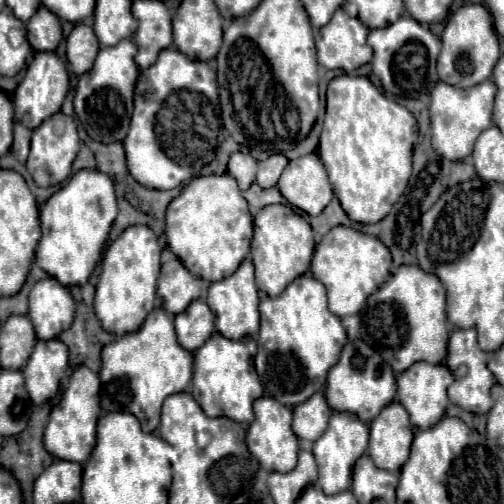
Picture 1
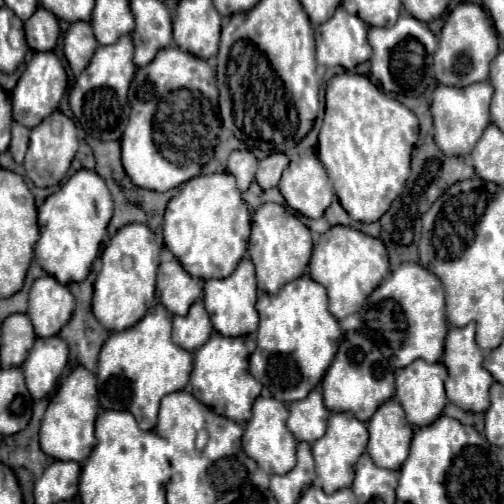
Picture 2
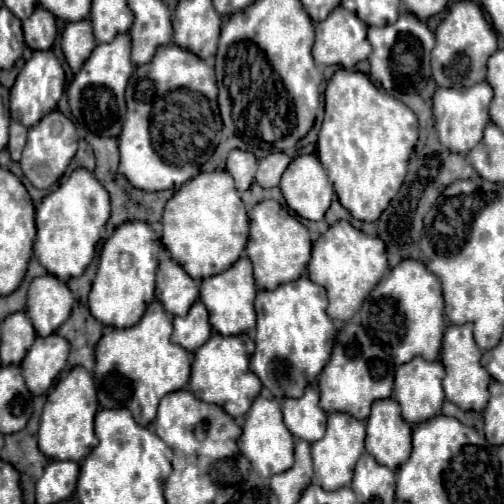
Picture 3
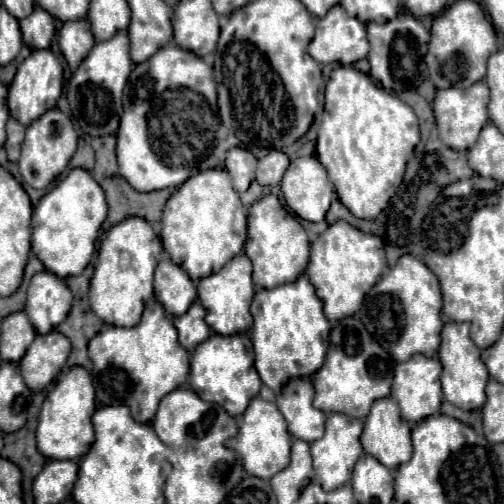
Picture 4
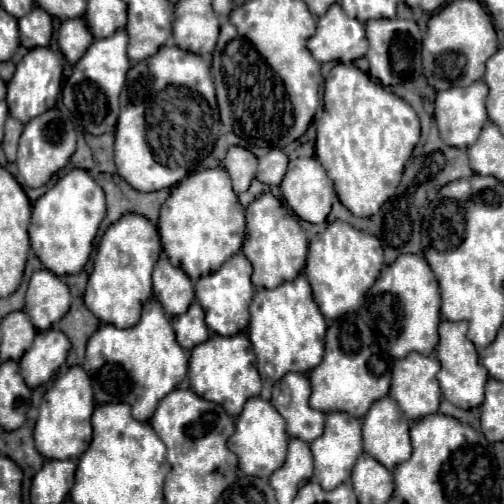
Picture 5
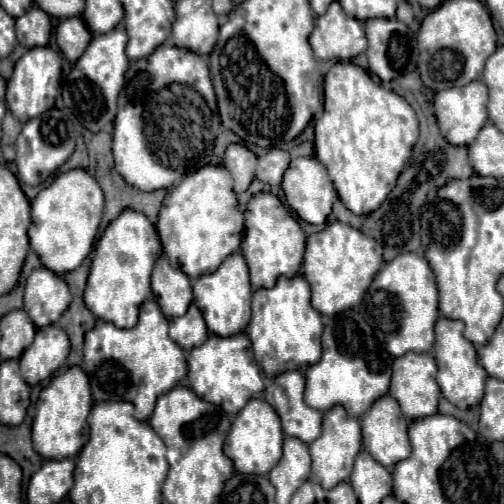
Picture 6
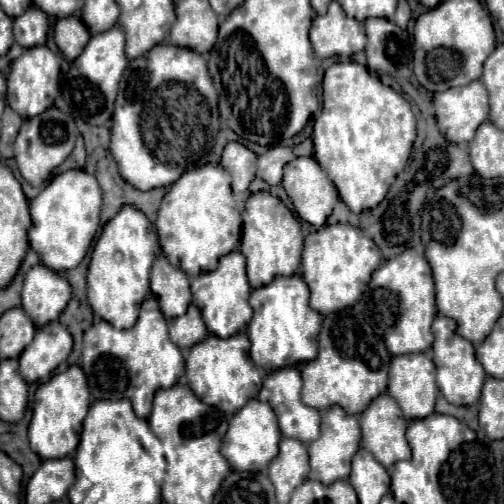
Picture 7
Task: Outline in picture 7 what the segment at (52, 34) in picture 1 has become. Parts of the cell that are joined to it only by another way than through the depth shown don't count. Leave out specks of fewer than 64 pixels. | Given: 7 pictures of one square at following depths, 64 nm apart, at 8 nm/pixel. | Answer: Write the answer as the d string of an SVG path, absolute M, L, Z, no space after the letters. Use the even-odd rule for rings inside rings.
M30 6L22 16L14 18L14 38L20 46L32 48L46 44L48 16L40 8Z

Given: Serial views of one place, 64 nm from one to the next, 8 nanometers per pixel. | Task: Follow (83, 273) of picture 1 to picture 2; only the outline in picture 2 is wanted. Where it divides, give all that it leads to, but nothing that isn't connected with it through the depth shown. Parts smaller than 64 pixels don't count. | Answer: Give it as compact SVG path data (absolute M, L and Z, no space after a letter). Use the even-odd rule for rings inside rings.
M78 170L58 192L50 194L38 210L40 240L36 242L36 262L60 284L82 282L100 252L108 222L114 214L112 194L102 176L94 170Z

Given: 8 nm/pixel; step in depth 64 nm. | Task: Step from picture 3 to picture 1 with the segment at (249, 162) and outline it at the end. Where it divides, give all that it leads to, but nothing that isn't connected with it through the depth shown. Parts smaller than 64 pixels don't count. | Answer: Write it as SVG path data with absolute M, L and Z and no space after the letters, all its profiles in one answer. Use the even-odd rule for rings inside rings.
M234 152L228 162L228 174L238 182L242 190L248 190L250 184L256 180L256 166L258 162L246 152Z

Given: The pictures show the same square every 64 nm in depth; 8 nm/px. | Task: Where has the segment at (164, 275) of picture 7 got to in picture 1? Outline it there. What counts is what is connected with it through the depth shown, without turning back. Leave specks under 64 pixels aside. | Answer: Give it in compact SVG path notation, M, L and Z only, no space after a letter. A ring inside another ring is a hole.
M178 258L162 264L162 274L158 280L158 296L168 314L180 314L188 304L200 298L200 280L192 276Z

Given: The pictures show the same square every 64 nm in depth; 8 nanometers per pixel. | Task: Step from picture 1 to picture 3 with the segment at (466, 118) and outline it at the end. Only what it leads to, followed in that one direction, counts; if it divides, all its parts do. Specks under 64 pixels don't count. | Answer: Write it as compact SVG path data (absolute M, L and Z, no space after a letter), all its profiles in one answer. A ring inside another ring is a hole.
M480 82L480 84L474 84L472 88L438 88L432 100L434 100L432 110L434 110L440 144L444 144L444 148L448 148L450 152L458 152L458 154L470 152L480 142L480 136L486 124L490 122L490 116L488 116L488 106L492 100L490 84Z

